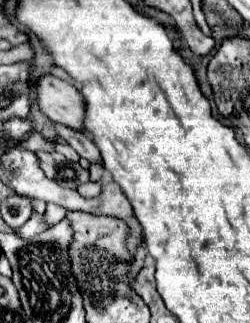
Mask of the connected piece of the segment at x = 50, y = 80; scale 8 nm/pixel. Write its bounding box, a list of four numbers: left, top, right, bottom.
[34,75,84,129]

